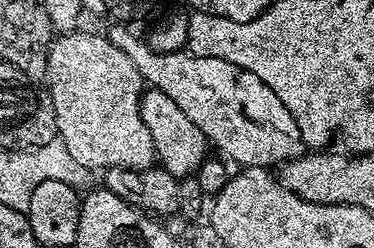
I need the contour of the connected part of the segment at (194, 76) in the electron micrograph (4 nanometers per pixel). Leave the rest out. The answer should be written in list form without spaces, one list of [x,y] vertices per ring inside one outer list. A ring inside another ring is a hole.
[[[121,23],[114,26],[113,30],[108,30],[108,39],[115,43],[115,47],[119,47],[119,51],[123,51],[123,55],[127,55],[127,59],[131,59],[131,63],[135,63],[142,82],[163,91],[163,95],[168,95],[179,106],[179,111],[183,111],[183,115],[187,115],[187,119],[191,119],[191,123],[195,123],[195,127],[203,131],[206,142],[212,148],[214,145],[222,158],[228,159],[233,165],[237,164],[237,167],[280,167],[306,152],[305,140],[301,138],[291,111],[287,111],[285,104],[277,100],[275,91],[271,91],[271,87],[267,87],[267,83],[259,79],[259,75],[251,75],[251,71],[227,63],[227,59],[197,57],[188,51],[157,53],[150,47],[148,40],[141,38],[140,41],[129,30],[132,28]]]

